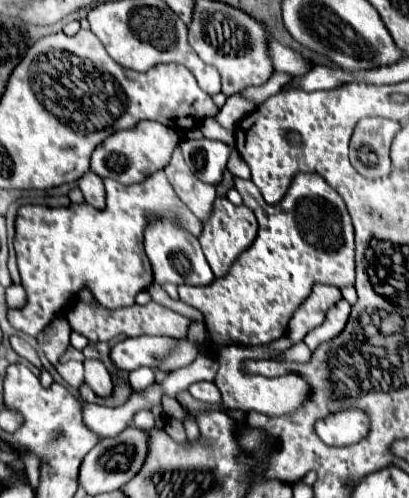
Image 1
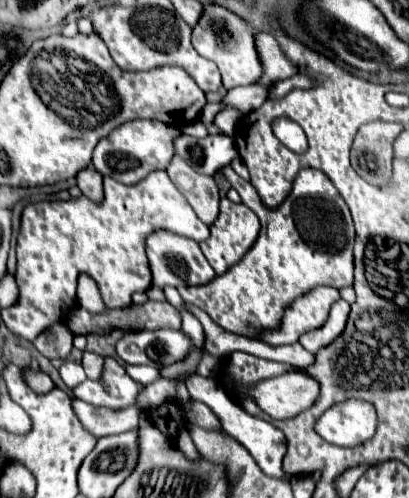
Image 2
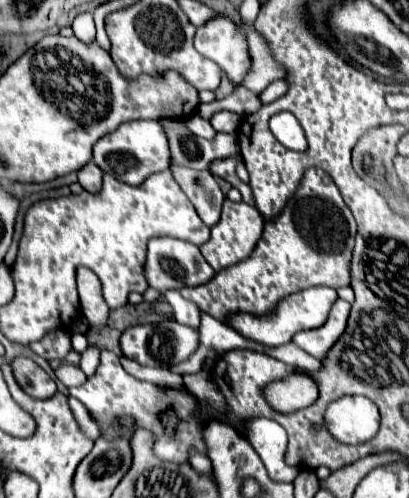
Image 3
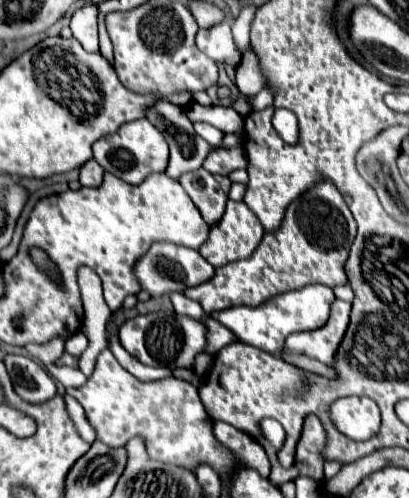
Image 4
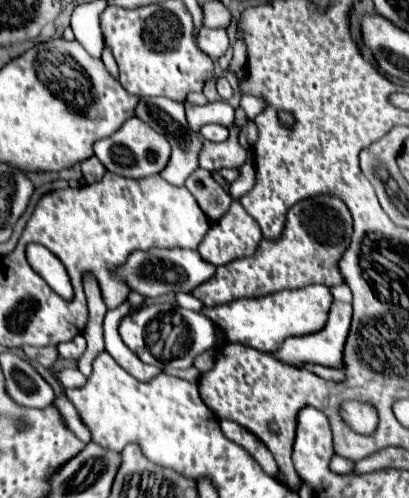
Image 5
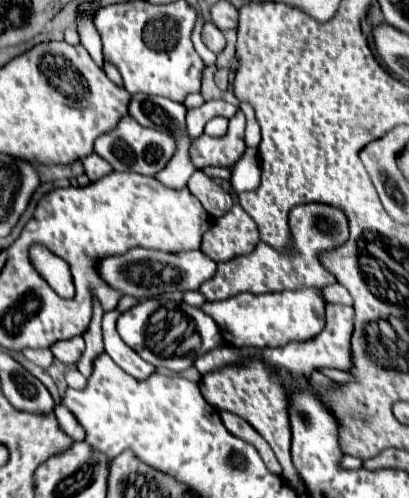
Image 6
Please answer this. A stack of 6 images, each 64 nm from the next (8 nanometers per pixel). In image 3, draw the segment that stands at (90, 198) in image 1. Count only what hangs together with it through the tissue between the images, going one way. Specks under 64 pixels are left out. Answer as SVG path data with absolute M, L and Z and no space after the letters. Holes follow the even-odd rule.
M88 162L82 170L78 170L78 182L86 192L96 194L102 188L102 170L94 162Z

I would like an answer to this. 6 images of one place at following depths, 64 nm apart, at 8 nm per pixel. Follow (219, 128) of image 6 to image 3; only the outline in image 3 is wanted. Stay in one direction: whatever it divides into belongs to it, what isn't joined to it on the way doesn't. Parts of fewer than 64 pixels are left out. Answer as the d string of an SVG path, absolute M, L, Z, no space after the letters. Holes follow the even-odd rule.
M192 116L192 120L188 120L186 126L188 126L188 130L194 136L202 136L202 138L208 138L208 140L212 140L214 134L216 134L216 130L212 128L212 124L206 122L206 120L202 120L200 116Z

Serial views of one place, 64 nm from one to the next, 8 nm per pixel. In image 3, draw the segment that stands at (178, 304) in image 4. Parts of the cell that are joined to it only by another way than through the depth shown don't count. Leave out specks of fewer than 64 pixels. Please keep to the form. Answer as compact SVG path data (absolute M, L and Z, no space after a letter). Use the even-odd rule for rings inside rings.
M178 290L164 292L164 300L174 308L176 322L190 324L190 328L196 328L198 330L198 326L200 326L200 310L198 310L198 306L194 302L184 300Z

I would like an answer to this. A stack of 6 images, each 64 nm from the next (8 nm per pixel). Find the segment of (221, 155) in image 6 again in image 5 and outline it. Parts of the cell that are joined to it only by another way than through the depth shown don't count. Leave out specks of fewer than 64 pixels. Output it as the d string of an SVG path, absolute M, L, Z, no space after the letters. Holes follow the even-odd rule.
M236 108L236 124L230 128L230 136L224 142L204 142L204 150L200 152L200 166L216 172L220 168L240 168L248 152L238 144L238 132L246 122L246 114L242 108Z

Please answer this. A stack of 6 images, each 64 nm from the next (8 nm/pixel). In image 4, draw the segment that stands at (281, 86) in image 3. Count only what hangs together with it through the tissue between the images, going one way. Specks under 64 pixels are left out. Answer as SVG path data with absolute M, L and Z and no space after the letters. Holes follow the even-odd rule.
M264 88L256 96L250 96L248 102L250 102L252 110L264 110L264 108L268 108L272 104L272 92L268 92L268 88Z

